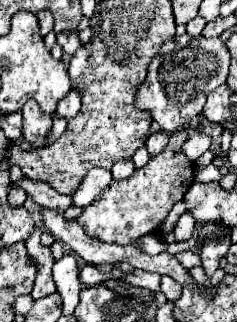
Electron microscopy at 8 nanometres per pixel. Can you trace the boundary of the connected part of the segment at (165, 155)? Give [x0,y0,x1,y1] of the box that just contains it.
[76,131,194,245]

